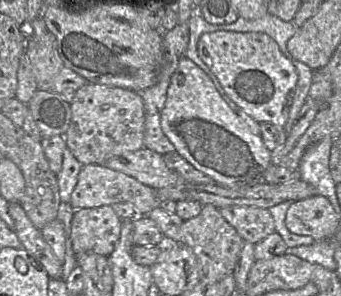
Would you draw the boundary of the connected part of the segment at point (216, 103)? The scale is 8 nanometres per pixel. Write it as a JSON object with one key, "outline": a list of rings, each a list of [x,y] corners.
{"outline":[[[185,56],[170,78],[161,129],[176,152],[216,184],[239,188],[264,182],[262,175],[271,164],[271,151],[223,100],[209,76]]]}

